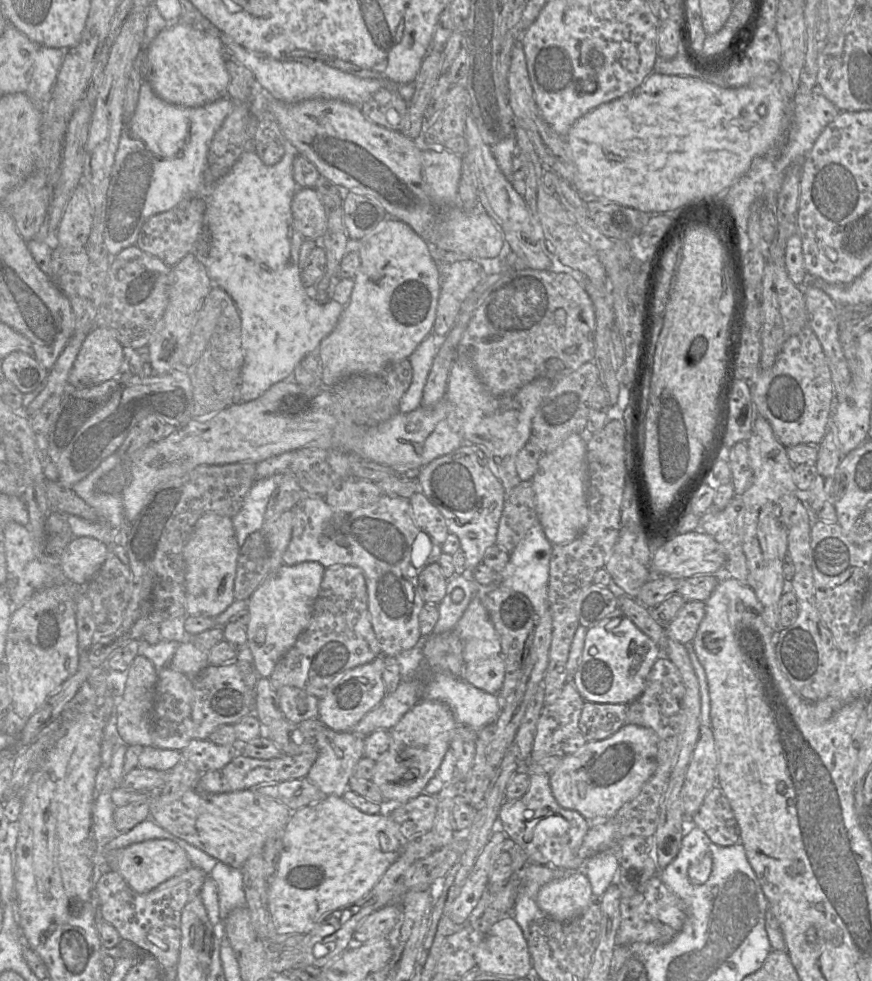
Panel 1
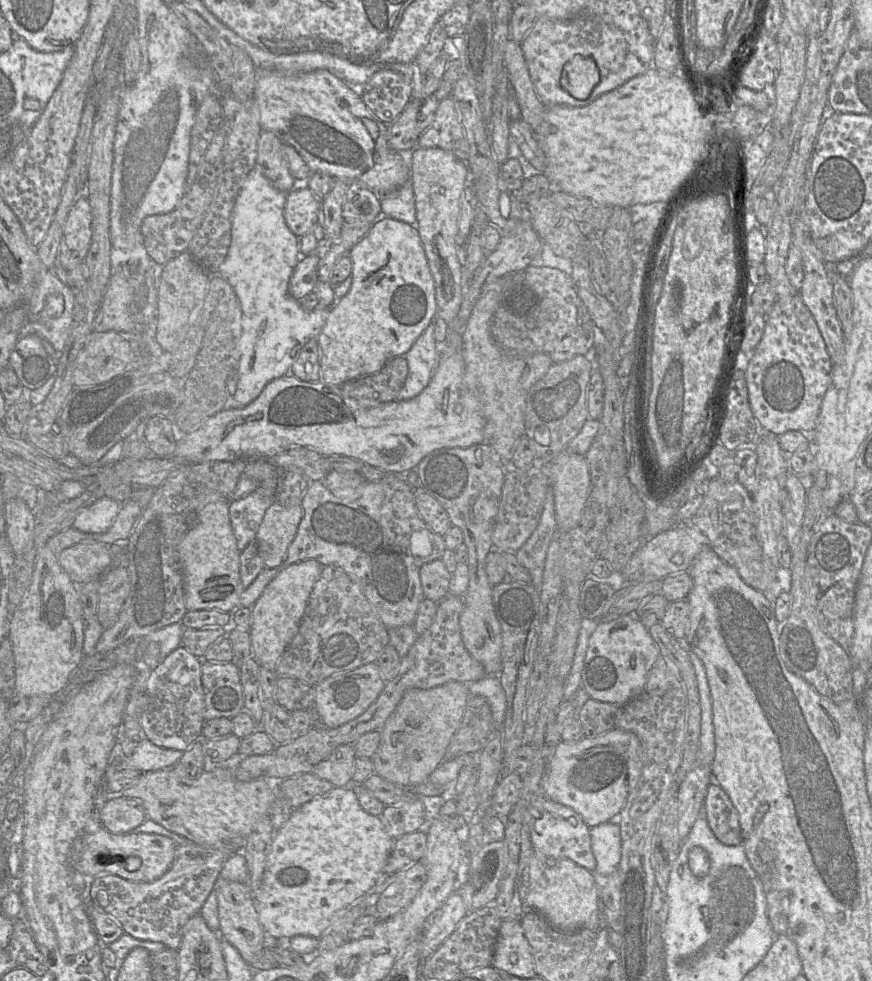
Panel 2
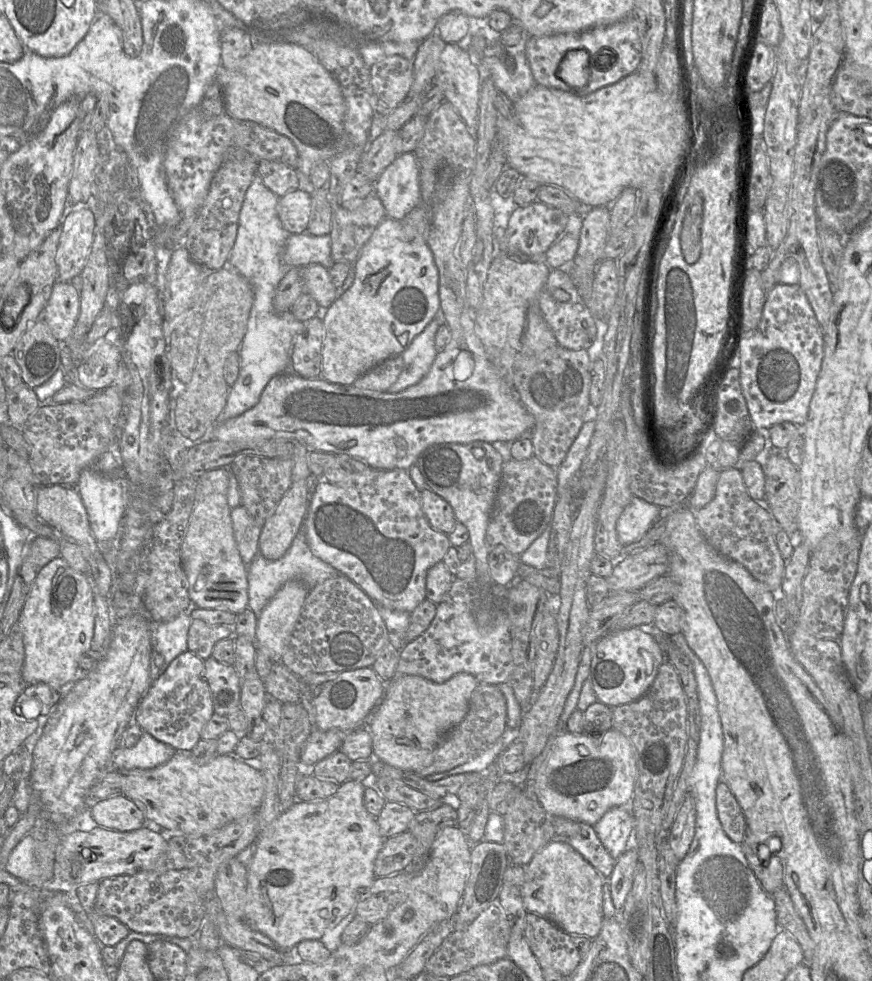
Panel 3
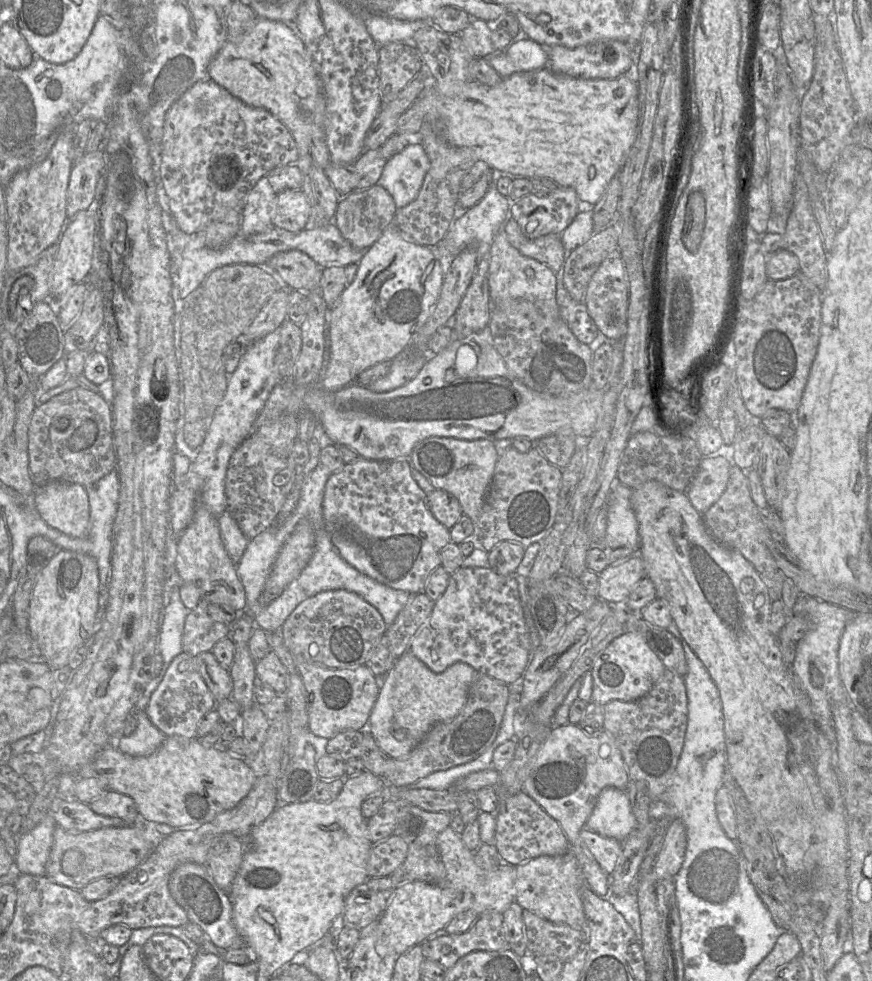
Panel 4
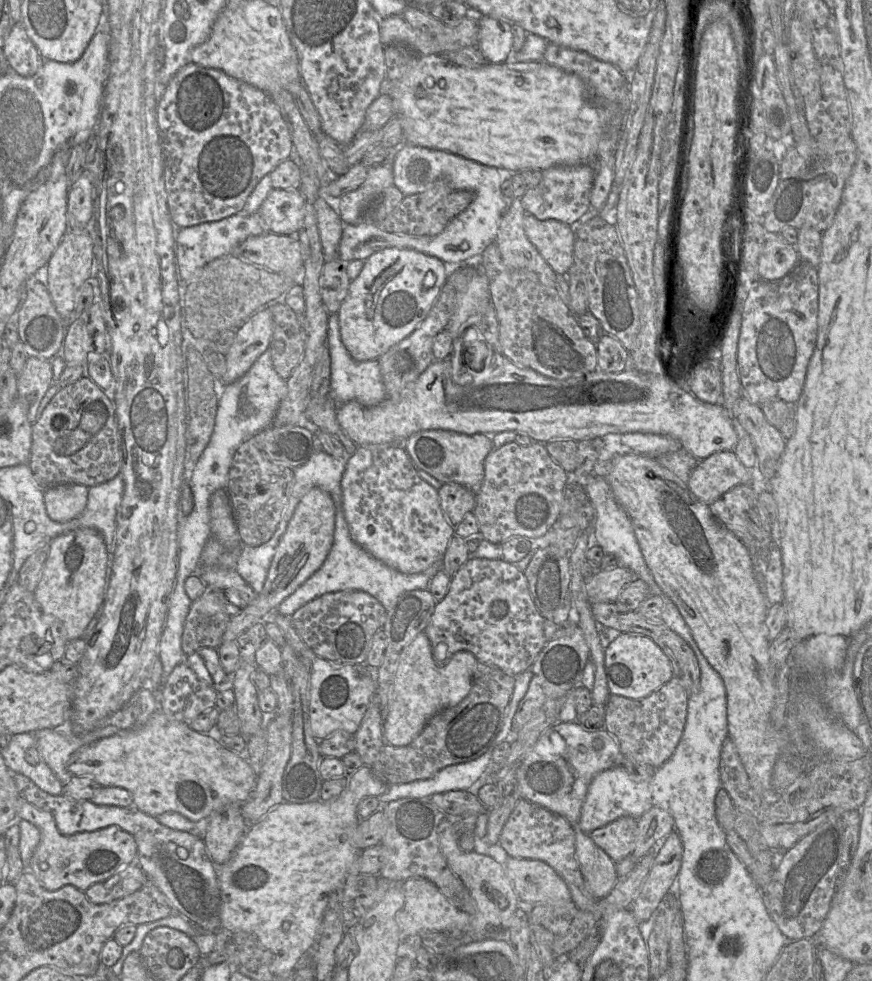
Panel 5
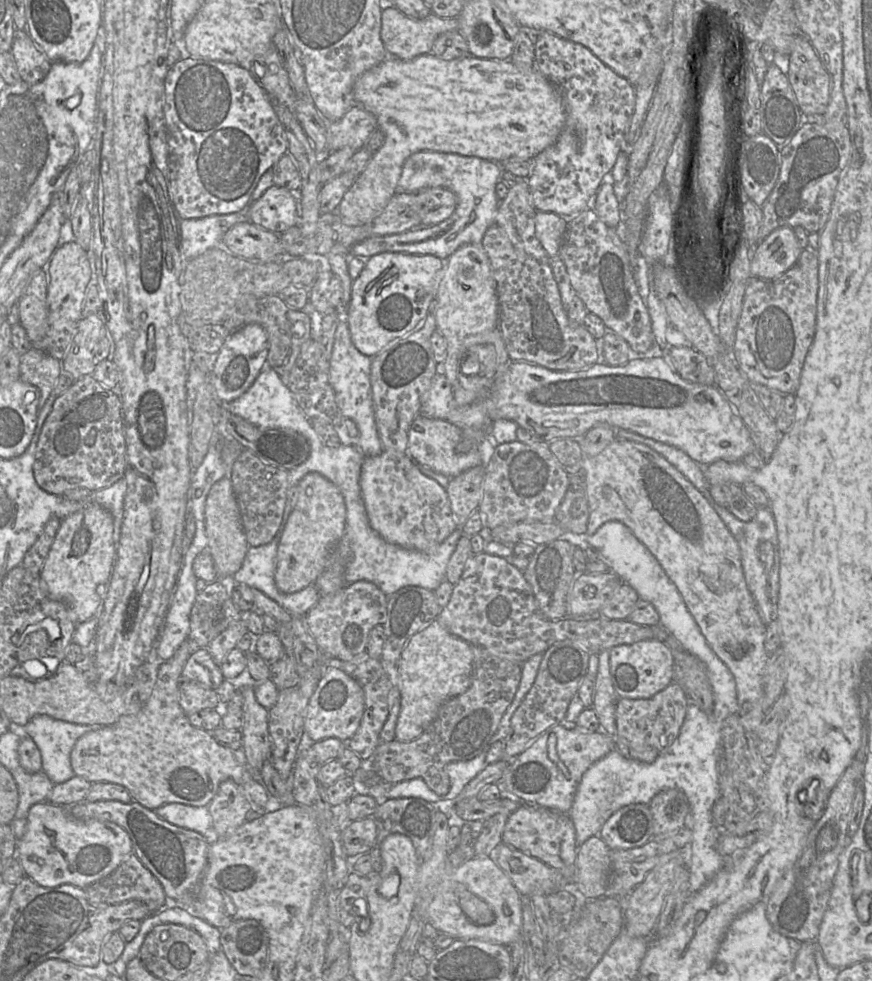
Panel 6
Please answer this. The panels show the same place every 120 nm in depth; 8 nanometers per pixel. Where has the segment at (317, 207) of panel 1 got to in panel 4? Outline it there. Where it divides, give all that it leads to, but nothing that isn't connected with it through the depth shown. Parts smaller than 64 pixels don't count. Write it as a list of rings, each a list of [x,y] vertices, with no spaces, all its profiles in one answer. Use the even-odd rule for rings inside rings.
[[[301,189],[285,190],[275,199],[273,226],[298,232],[310,226],[311,206]]]

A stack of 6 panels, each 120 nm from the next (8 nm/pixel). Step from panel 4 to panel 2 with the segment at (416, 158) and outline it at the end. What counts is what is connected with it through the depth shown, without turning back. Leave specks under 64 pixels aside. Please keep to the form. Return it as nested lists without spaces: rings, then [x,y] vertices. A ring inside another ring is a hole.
[[[411,178],[400,188],[381,195],[382,216],[416,225],[415,196]]]

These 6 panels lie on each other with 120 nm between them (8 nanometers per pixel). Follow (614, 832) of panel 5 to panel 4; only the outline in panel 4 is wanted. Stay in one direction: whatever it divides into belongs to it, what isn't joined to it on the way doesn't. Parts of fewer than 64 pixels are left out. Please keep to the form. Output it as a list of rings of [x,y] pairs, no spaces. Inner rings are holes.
[[[586,827],[581,830],[580,839],[593,854],[604,872],[610,876],[621,854],[623,842],[604,837]]]

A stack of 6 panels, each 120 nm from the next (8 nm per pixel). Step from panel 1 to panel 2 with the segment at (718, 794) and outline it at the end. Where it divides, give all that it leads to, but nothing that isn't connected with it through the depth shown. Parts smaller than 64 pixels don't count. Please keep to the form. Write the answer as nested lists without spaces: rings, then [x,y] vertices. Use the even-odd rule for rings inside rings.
[[[718,784],[708,787],[702,810],[716,838],[725,845],[742,845],[737,810],[728,794]]]

